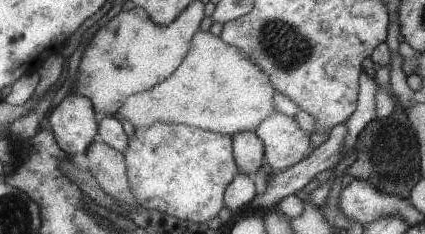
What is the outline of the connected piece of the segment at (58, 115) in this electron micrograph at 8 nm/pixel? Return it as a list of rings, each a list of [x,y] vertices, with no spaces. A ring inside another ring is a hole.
[[[75,91],[53,107],[47,119],[58,145],[70,157],[86,152],[100,131],[93,102]]]

